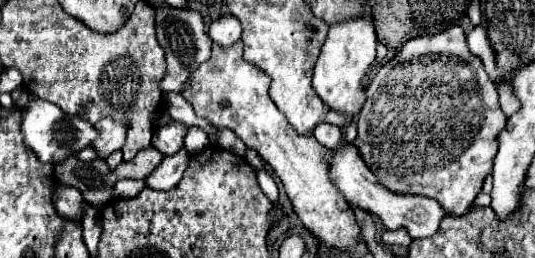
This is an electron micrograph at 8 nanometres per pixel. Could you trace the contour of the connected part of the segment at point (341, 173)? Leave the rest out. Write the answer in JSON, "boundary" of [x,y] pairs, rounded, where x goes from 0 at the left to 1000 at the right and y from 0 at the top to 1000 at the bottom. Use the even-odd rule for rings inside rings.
{"boundary":[[[654,550],[632,558],[628,574],[617,581],[617,612],[609,620],[613,636],[613,674],[617,698],[624,713],[624,729],[643,760],[643,775],[654,798],[669,798],[684,822],[699,822],[703,837],[710,837],[714,868],[725,891],[744,891],[744,884],[763,884],[763,907],[770,922],[796,922],[807,915],[819,891],[822,853],[834,837],[830,814],[822,806],[822,791],[815,791],[807,767],[793,767],[793,760],[740,760],[733,744],[725,744],[721,729],[714,729],[703,698],[703,682],[692,667],[692,651],[680,636],[680,620],[669,597],[669,574]]]}

